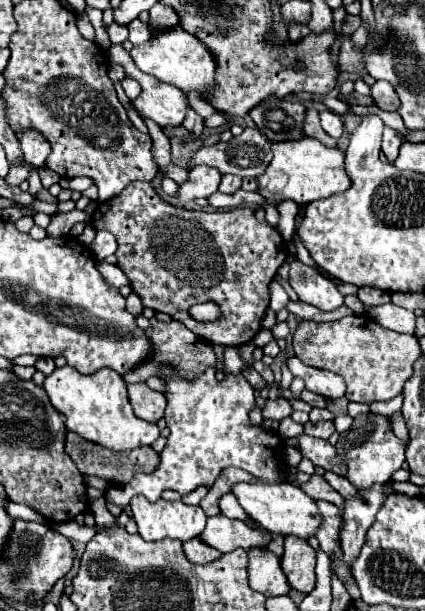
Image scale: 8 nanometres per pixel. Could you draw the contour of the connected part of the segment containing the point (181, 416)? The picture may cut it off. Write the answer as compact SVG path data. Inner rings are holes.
M162 368L160 378L168 384L166 422L170 428L168 444L160 454L160 466L152 474L138 474L126 488L108 488L106 500L124 508L136 494L144 494L150 502L162 498L164 490L176 490L182 496L200 484L212 486L222 466L238 466L258 476L266 484L280 482L282 468L282 438L252 426L248 410L254 406L254 388L244 376L226 376L222 382L214 378L216 370L208 368L200 378L188 382L172 378L168 368Z

